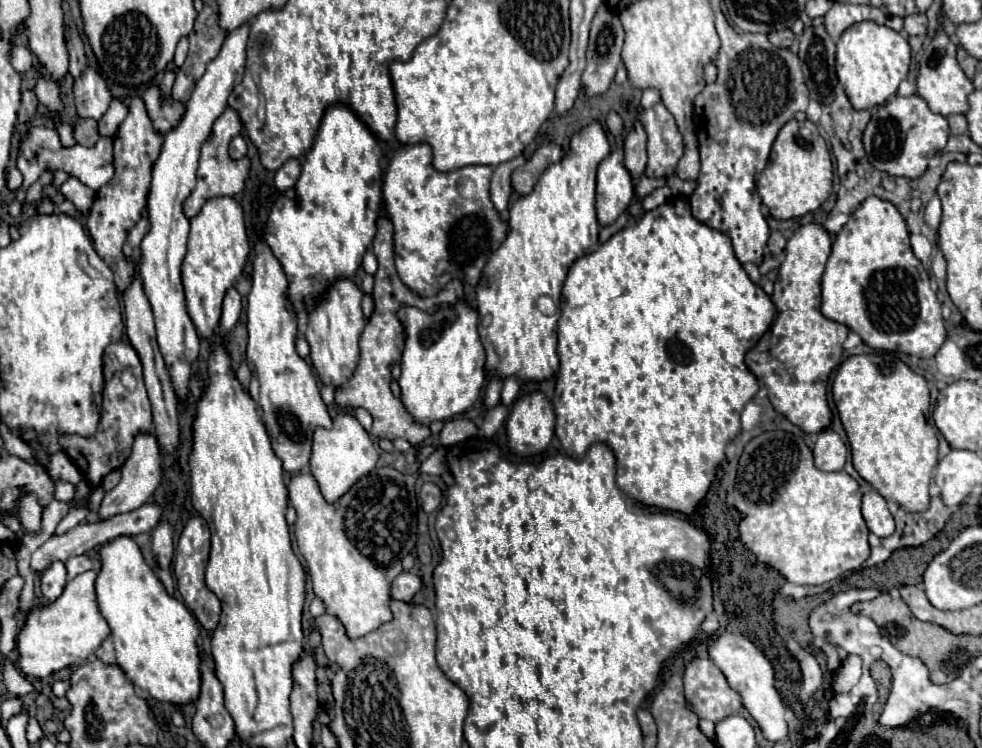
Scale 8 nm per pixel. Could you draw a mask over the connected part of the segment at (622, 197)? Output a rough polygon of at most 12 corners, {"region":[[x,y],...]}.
{"region":[[618,144],[598,166],[596,212],[612,224],[632,202],[634,182]]}

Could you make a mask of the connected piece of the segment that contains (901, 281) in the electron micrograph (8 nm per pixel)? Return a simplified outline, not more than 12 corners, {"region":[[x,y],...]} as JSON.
{"region":[[894,204],[832,242],[820,312],[874,350],[932,358],[940,302]]}

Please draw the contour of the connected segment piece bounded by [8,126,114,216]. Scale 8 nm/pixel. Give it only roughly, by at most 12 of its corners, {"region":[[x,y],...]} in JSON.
{"region":[[32,126],[18,154],[18,216],[42,170],[58,168],[98,190],[114,178],[112,138],[64,148],[54,128]]}

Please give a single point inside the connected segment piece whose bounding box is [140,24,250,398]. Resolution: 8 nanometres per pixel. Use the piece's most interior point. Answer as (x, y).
(174, 174)

